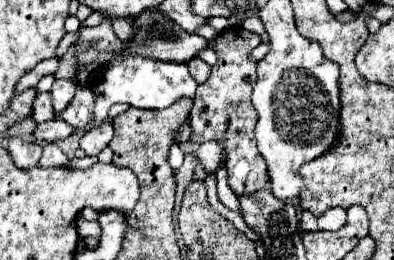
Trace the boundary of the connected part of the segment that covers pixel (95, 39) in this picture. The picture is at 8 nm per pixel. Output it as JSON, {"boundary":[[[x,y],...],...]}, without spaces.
{"boundary":[[[102,22],[94,28],[82,28],[80,38],[76,40],[78,48],[78,62],[92,62],[104,50],[122,50],[124,44],[112,30],[110,22]]]}

